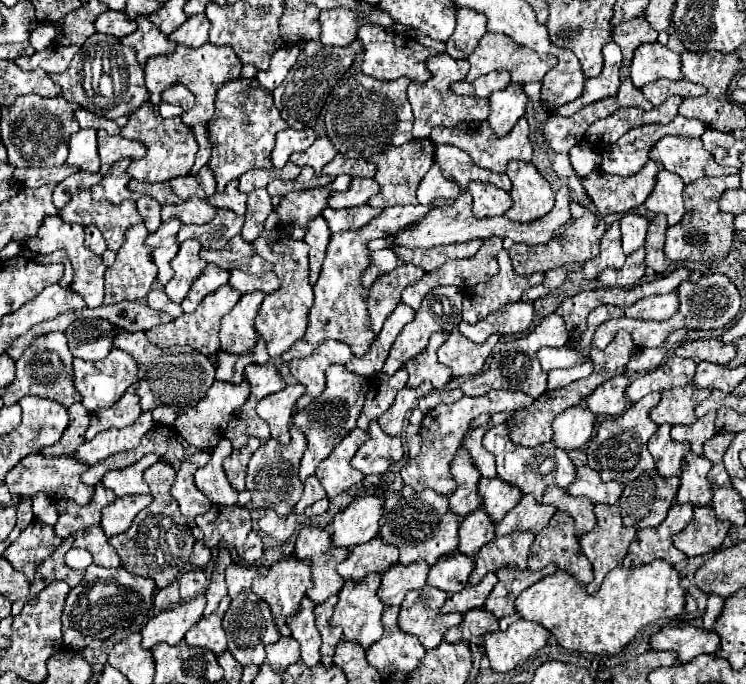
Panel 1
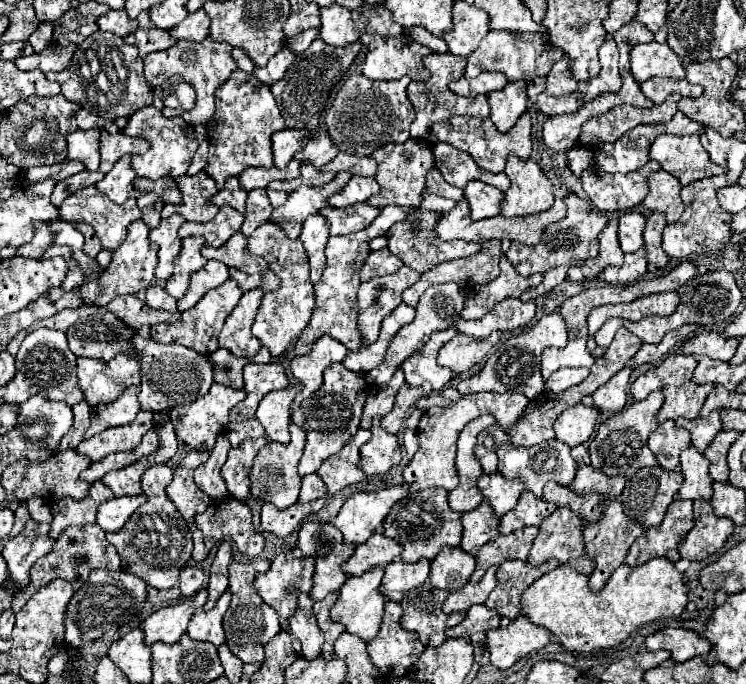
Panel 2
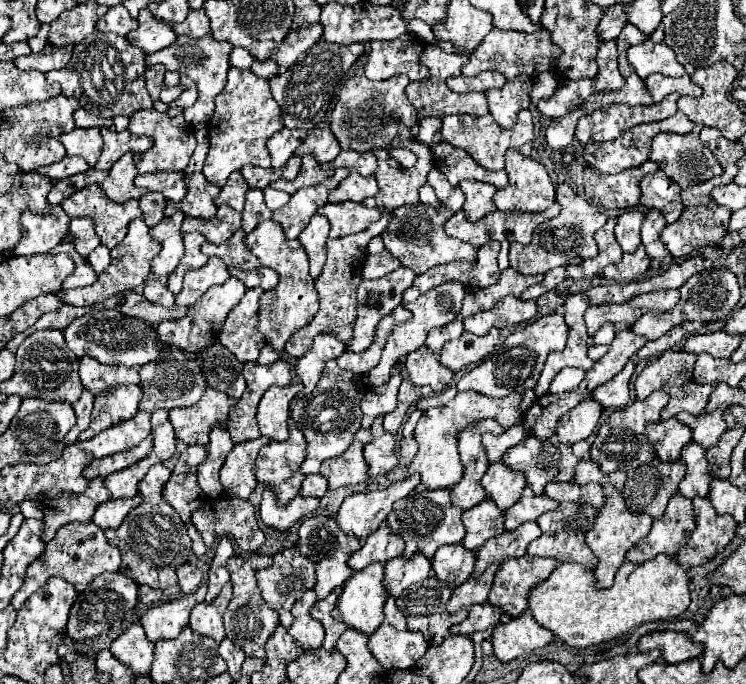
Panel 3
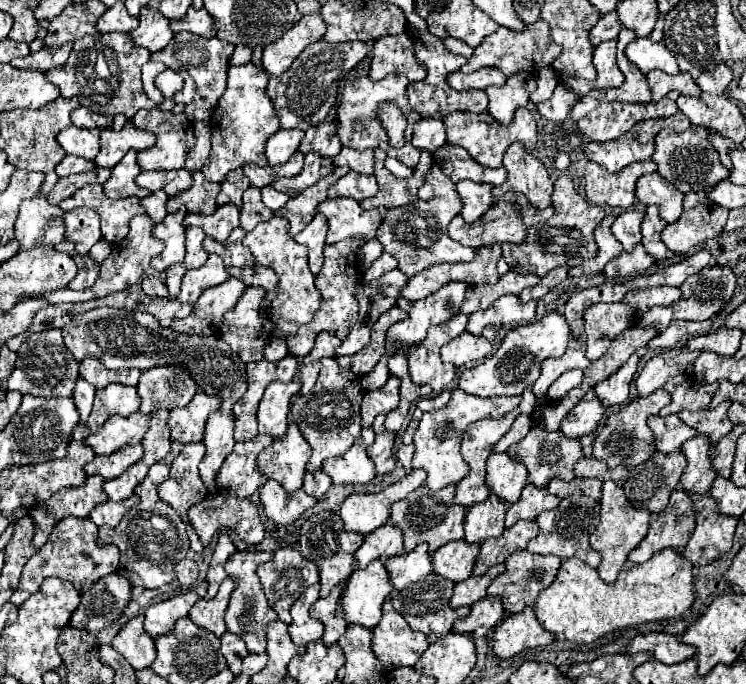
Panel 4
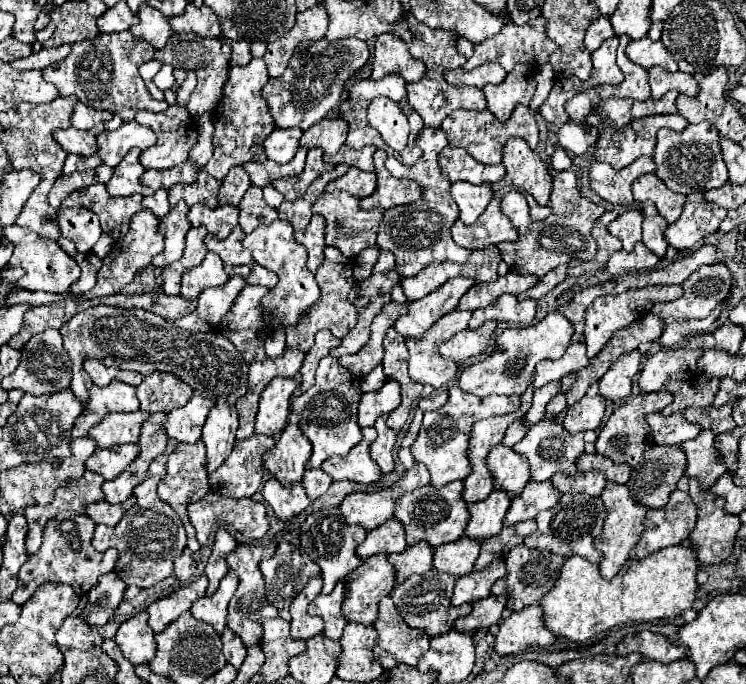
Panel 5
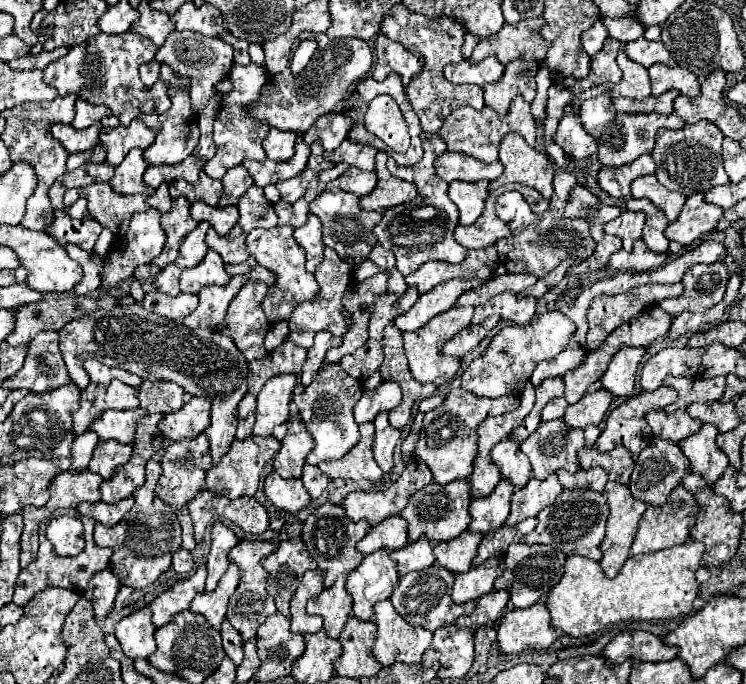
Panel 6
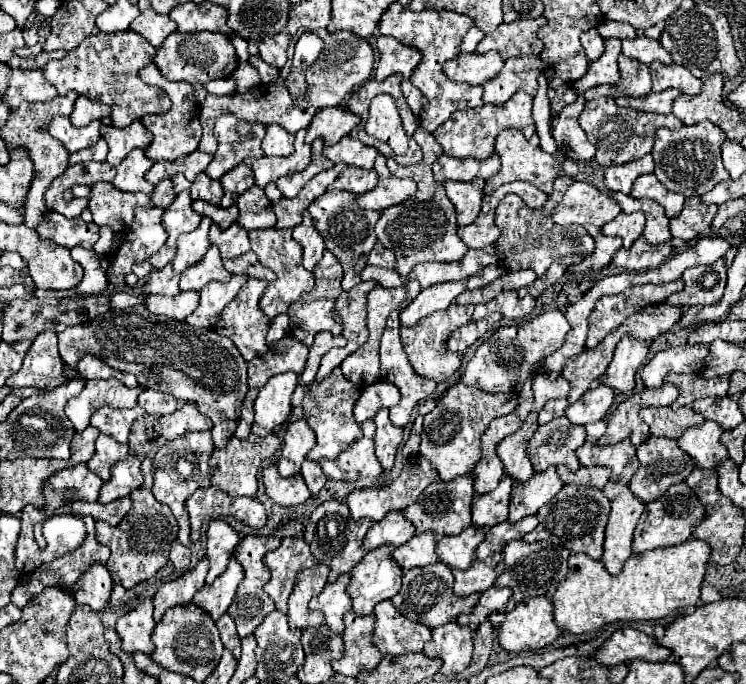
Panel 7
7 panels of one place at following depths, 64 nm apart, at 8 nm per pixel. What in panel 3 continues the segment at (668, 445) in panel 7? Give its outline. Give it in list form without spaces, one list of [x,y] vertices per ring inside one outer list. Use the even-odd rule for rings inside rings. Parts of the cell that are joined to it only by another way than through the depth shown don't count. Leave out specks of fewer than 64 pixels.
[[[656,457],[648,466],[636,466],[636,470],[626,472],[626,494],[624,500],[634,512],[650,514],[660,518],[666,510],[668,500],[678,492],[678,484],[684,478],[686,466],[682,460],[662,462]]]

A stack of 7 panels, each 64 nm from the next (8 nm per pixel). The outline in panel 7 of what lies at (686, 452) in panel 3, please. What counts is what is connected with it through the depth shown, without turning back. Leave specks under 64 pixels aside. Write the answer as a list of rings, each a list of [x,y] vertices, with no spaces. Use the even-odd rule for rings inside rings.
[[[706,420],[700,426],[692,426],[688,428],[680,438],[678,438],[678,446],[684,448],[684,452],[688,452],[696,464],[700,468],[710,468],[714,470],[714,466],[722,460],[728,458],[728,450],[726,446],[720,442],[720,434],[724,430],[716,424]]]

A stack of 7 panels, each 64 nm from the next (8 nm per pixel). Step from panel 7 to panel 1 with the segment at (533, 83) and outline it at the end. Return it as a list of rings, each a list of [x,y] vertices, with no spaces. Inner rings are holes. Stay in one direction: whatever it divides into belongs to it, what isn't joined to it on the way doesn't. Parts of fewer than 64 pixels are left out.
[[[510,84],[508,88],[500,92],[490,94],[490,116],[488,122],[494,128],[496,136],[504,136],[512,130],[512,126],[518,122],[518,118],[524,116],[526,108],[526,94],[520,84]]]

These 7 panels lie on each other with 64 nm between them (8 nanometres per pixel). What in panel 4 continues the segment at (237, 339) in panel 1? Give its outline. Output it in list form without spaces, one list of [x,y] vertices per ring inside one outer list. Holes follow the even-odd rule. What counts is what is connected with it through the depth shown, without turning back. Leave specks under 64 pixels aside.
[[[246,288],[238,304],[224,314],[220,326],[220,336],[246,364],[264,358],[264,344],[268,340],[260,316],[260,300],[264,294],[264,288]]]

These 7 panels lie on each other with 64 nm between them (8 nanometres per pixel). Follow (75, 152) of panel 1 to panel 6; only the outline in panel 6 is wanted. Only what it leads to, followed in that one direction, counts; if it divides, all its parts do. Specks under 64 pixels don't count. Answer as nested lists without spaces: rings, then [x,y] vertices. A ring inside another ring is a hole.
[[[96,122],[96,124],[92,124],[90,128],[84,128],[84,130],[76,130],[70,124],[54,124],[52,136],[56,140],[60,140],[62,146],[68,152],[84,152],[84,150],[92,150],[100,142],[98,140],[100,128],[102,128],[100,122]]]

